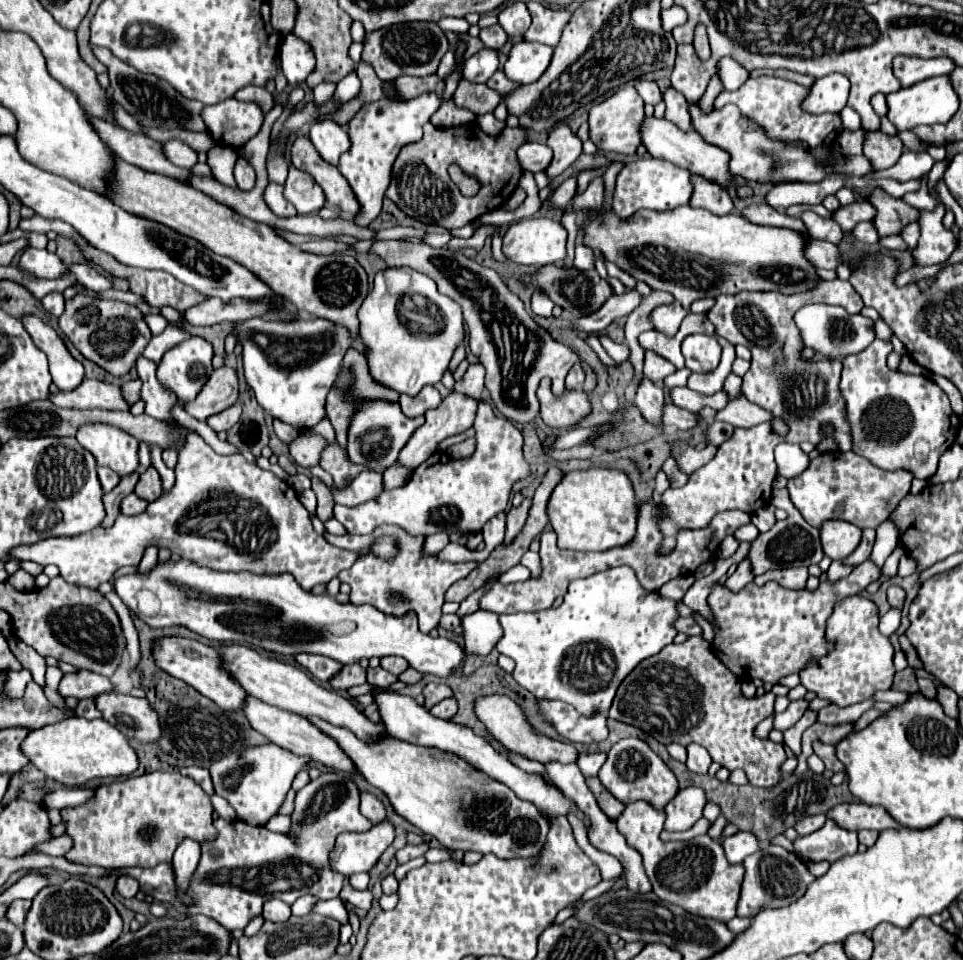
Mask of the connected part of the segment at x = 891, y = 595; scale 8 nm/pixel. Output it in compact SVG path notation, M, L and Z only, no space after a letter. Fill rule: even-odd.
M894 584L894 586L888 588L888 602L890 602L892 608L902 610L904 608L904 598L906 598L906 594L904 594L904 590L900 586Z

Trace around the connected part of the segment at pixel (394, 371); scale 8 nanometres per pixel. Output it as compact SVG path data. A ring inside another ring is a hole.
M384 272L376 274L374 288L364 298L364 304L358 310L358 320L360 320L358 332L362 344L366 346L368 372L372 380L396 390L398 394L408 394L408 396L416 396L424 386L428 384L434 386L442 380L454 356L454 350L464 342L464 334L466 334L460 306L452 302L448 296L440 294L436 284L428 276L424 276L424 288L416 288L414 294L426 296L442 312L446 326L440 334L412 334L406 326L402 326L396 312L396 304L400 296L388 290Z

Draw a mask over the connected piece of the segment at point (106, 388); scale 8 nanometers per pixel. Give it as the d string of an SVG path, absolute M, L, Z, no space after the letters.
M84 378L80 386L74 390L60 390L56 394L50 394L48 400L62 408L100 408L100 410L128 410L128 402L122 398L120 386L100 380L88 380Z

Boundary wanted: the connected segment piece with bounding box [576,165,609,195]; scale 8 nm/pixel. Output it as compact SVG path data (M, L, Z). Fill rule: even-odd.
M603 165L603 166L596 168L595 170L590 169L590 170L584 170L584 171L579 172L577 175L577 193L576 193L576 195L581 194L582 192L585 191L590 180L592 180L592 178L602 176L604 174L604 172L606 171L606 168L608 168L608 166L609 165Z

